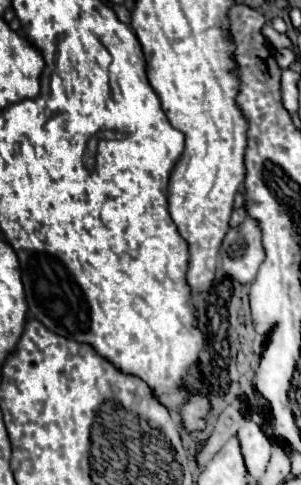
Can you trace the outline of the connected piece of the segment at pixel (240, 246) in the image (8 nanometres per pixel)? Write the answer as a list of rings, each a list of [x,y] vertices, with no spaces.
[[[246,218],[238,228],[230,228],[220,246],[222,270],[240,284],[250,284],[264,262],[260,228],[256,220]]]

